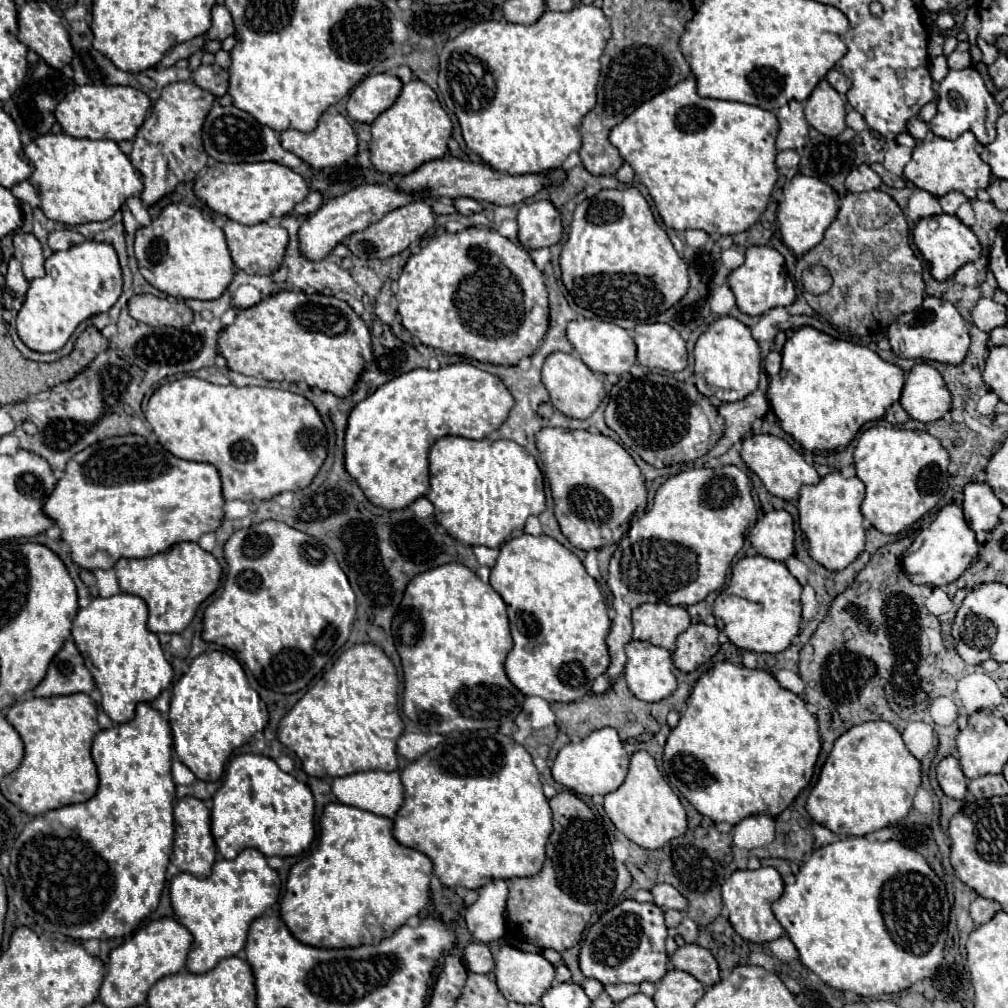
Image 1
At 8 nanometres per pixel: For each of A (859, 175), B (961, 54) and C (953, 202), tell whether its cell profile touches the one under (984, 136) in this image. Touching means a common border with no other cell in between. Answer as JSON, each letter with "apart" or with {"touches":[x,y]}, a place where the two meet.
{"A":"apart","B":{"touches":[961,69]},"C":"apart"}

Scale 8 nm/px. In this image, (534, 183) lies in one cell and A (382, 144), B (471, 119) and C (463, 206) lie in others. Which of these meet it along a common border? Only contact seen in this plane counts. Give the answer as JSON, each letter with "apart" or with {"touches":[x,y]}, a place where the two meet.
{"A":{"touches":[425,163]},"B":{"touches":[519,174]},"C":{"touches":[470,197]}}

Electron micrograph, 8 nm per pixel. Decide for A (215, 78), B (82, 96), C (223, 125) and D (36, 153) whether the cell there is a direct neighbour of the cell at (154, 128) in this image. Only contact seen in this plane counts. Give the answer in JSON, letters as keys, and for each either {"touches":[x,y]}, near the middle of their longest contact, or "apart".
{"A":{"touches":[203,88]},"B":{"touches":[142,123]},"C":{"touches":[201,132]},"D":{"touches":[138,174]}}

